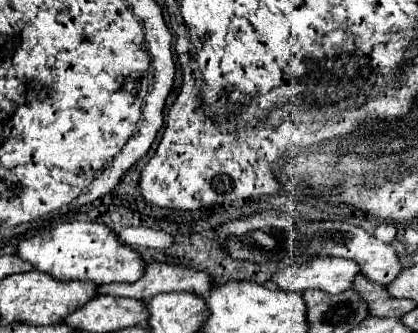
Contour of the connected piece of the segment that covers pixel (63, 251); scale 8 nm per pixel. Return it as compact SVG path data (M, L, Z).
M70 221L59 224L54 230L36 234L34 238L18 244L18 256L32 264L34 270L46 272L60 282L90 280L94 284L136 282L142 276L140 254L126 248L116 240L116 234L104 224L94 221Z

